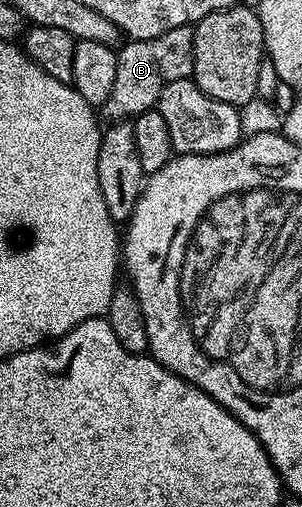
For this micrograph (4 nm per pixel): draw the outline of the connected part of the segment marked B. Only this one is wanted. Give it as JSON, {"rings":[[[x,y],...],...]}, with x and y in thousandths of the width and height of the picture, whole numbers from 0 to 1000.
{"rings":[[[642,51],[566,53],[566,61],[540,61],[540,69],[513,69],[513,77],[447,81],[417,79],[387,97],[387,138],[381,140],[381,172],[368,172],[368,187],[348,197],[341,221],[384,243],[483,223],[497,211],[517,209],[526,187],[553,164],[579,164],[579,156],[636,154],[639,148],[639,59]]]}

